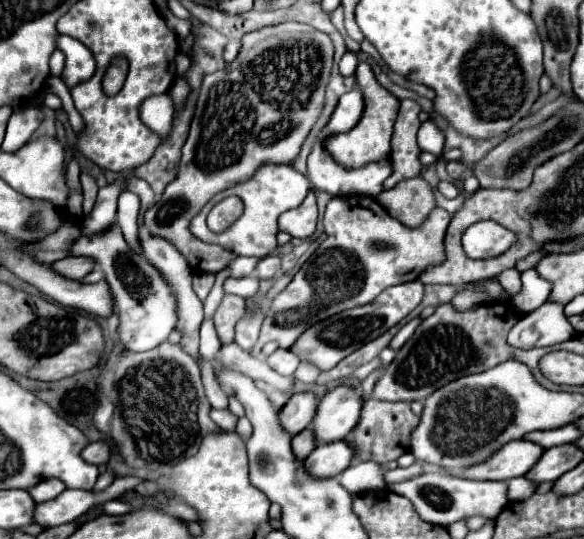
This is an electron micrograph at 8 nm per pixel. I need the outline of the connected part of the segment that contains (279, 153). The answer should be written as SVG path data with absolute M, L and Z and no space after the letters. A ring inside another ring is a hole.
M279 23L243 35L239 55L225 69L203 77L187 143L183 145L179 173L165 187L163 201L145 213L149 233L175 243L197 273L225 269L237 255L219 245L195 239L189 231L189 221L215 193L247 181L263 163L291 165L319 119L319 115L295 115L295 111L303 111L303 107L323 109L331 67L331 39L309 25ZM251 111L255 111L253 127Z

